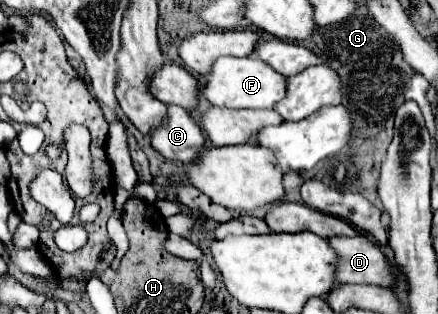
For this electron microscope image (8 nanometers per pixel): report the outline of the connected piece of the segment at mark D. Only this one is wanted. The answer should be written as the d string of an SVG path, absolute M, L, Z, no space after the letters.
M331 237L329 245L337 255L335 279L339 283L369 283L381 287L393 283L381 249L367 237Z

